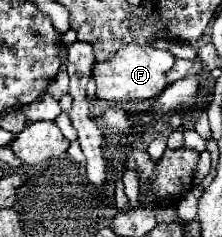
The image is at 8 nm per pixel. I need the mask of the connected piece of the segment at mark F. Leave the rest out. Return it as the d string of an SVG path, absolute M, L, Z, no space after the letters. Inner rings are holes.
M128 44L122 46L108 62L98 62L92 70L96 80L96 98L110 104L118 102L140 102L156 98L164 90L164 74L172 68L174 56L168 50L158 50L152 46Z

